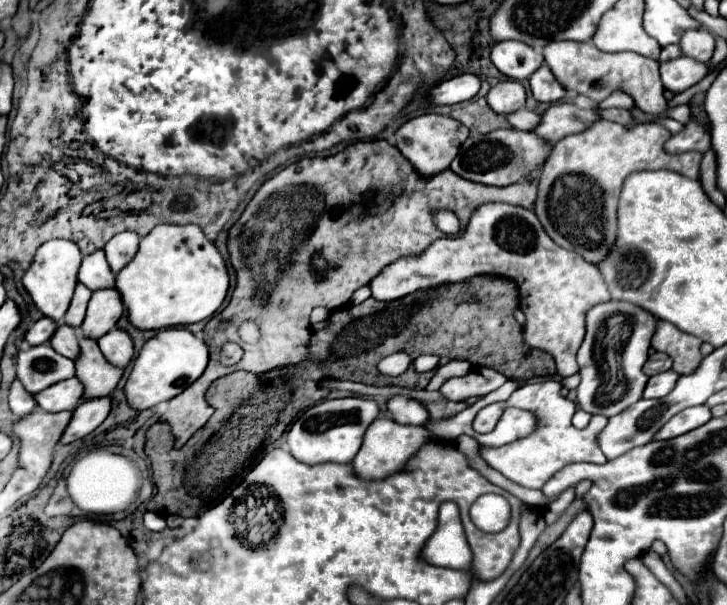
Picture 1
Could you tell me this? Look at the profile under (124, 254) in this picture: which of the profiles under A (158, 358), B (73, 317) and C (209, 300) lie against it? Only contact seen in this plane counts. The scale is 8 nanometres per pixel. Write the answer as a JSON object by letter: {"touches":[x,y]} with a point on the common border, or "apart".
{"A":"apart","B":"apart","C":{"touches":[131,258]}}

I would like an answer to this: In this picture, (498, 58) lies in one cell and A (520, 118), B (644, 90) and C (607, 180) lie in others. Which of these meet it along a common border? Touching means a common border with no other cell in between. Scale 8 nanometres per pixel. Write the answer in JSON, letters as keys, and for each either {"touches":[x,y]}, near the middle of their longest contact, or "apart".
{"A":"apart","B":{"touches":[542,56]},"C":"apart"}

